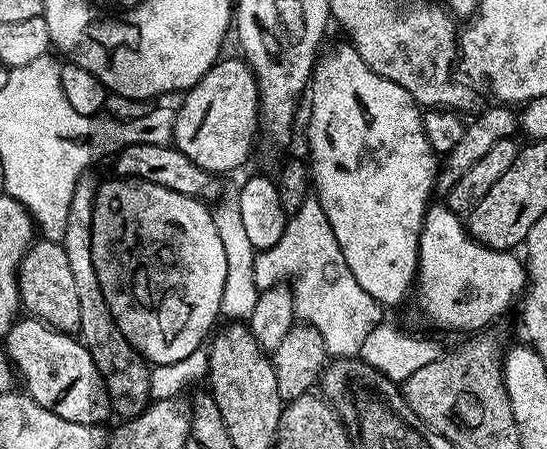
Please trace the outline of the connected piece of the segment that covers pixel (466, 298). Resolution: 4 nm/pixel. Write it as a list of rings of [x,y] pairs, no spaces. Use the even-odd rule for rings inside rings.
[[[440,208],[441,210],[426,209],[425,219],[421,225],[423,233],[419,236],[419,256],[417,257],[417,277],[415,279],[415,298],[417,294],[417,302],[422,306],[421,310],[434,322],[437,326],[442,326],[445,330],[473,330],[469,332],[481,332],[486,329],[488,322],[493,321],[497,314],[501,314],[505,310],[505,306],[509,306],[513,301],[516,303],[523,294],[523,275],[525,274],[525,263],[518,255],[508,250],[492,250],[490,246],[484,246],[482,242],[474,242],[473,237],[468,234],[466,227],[463,225],[462,219],[455,212],[451,212],[448,208]]]

